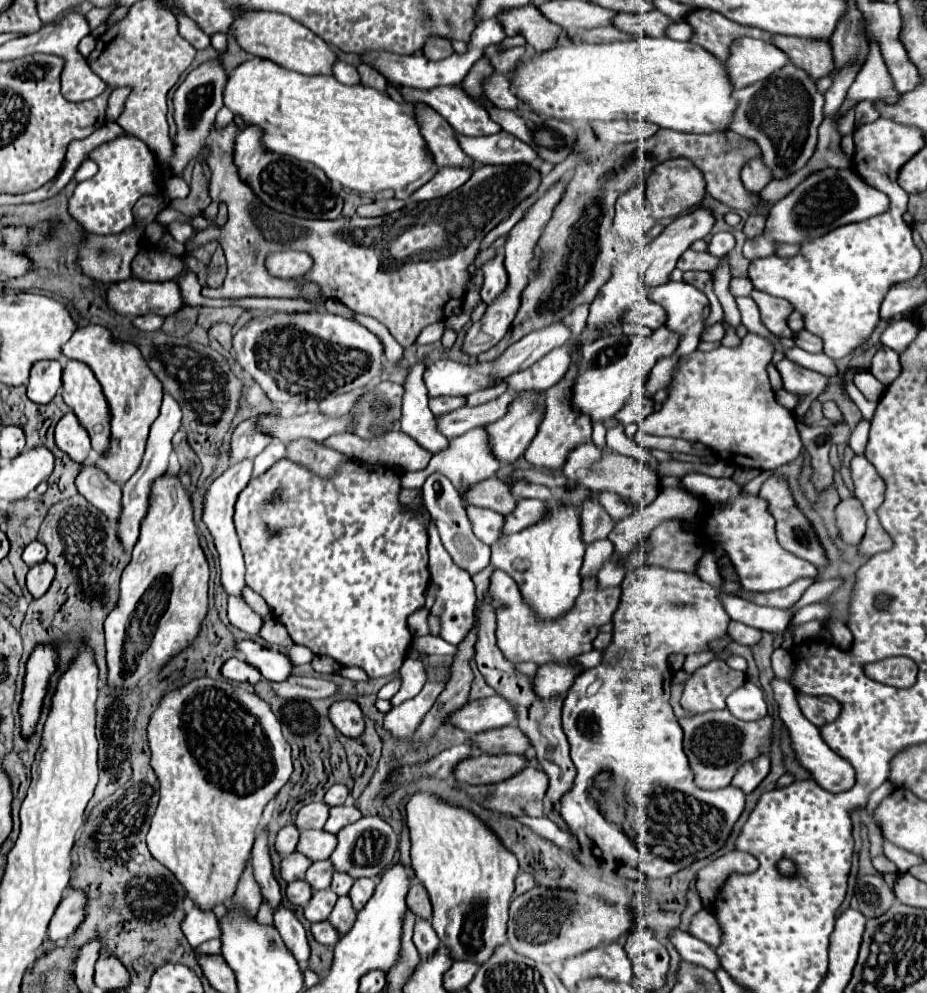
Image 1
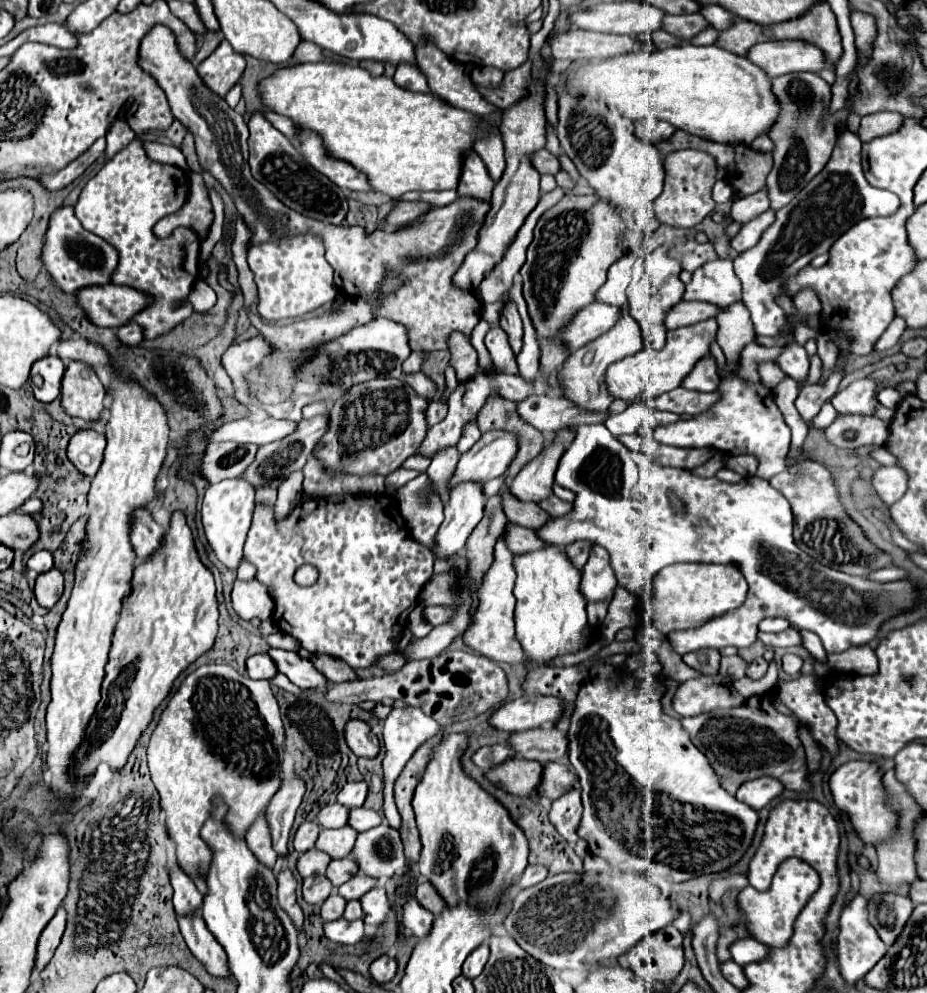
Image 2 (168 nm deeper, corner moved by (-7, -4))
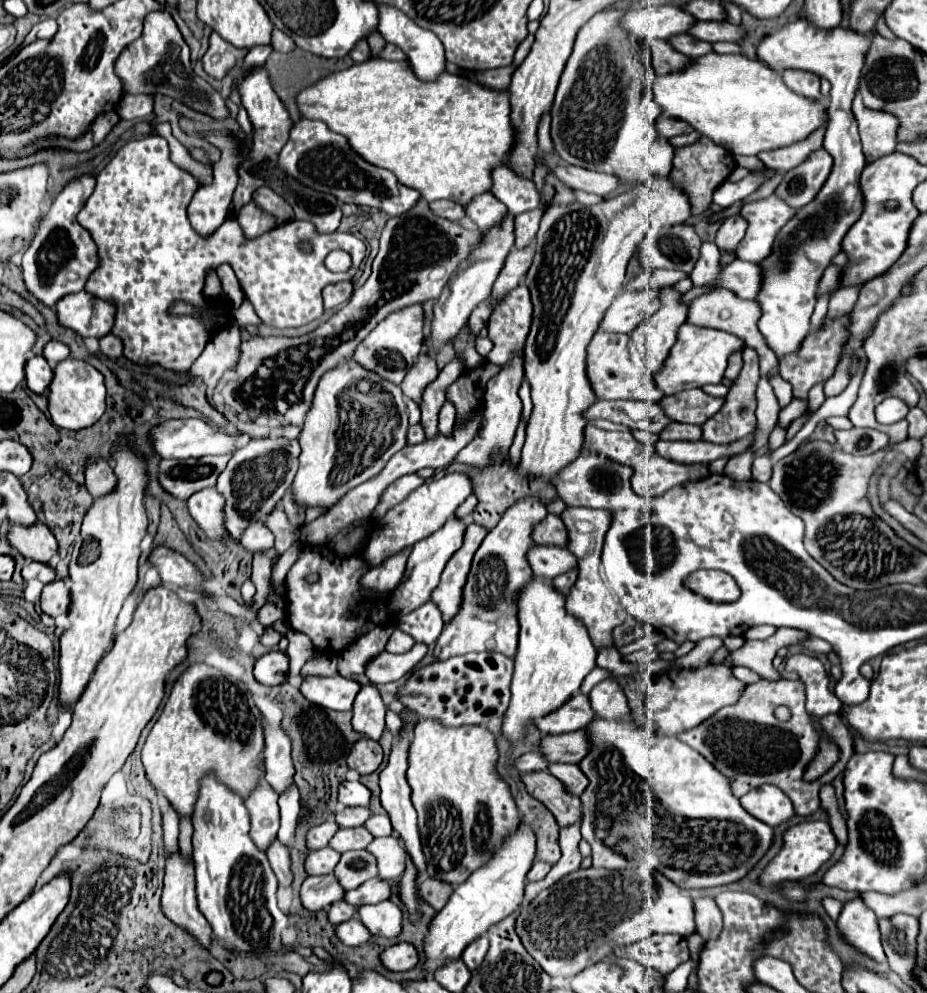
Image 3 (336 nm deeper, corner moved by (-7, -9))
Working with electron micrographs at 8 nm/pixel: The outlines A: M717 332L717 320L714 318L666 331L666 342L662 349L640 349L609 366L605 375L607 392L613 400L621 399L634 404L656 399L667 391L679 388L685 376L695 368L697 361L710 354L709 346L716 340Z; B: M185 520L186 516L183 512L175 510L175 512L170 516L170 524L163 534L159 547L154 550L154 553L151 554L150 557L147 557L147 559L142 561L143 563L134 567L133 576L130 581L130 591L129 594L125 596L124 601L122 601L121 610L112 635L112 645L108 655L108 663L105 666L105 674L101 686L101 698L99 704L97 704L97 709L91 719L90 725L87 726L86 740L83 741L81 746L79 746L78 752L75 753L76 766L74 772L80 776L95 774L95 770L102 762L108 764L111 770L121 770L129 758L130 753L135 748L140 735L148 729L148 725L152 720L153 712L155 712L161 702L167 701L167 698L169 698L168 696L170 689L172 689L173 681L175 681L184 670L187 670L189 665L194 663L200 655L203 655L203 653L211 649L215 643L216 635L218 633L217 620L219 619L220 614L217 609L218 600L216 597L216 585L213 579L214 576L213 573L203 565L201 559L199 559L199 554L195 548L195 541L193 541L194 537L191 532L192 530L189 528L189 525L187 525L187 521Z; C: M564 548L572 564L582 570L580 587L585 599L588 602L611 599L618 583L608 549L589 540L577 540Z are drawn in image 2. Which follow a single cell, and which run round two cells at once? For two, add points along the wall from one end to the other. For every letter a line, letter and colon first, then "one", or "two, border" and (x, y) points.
A: one
B: one
C: two, border (595, 546), (590, 550), (582, 569)

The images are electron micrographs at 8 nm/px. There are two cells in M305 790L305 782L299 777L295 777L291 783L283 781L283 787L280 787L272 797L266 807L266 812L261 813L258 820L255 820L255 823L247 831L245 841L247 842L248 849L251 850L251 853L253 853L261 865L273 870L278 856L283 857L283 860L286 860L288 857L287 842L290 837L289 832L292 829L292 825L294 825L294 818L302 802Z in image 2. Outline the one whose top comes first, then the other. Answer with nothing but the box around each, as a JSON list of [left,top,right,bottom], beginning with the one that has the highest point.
[[266,777,305,860],[245,812,277,870]]

